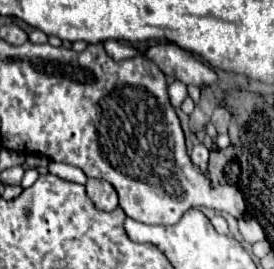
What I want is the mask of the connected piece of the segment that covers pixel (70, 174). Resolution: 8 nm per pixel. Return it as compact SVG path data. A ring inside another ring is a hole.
M50 161L48 164L48 172L54 174L64 180L85 184L87 177L78 167L64 164L62 162Z

